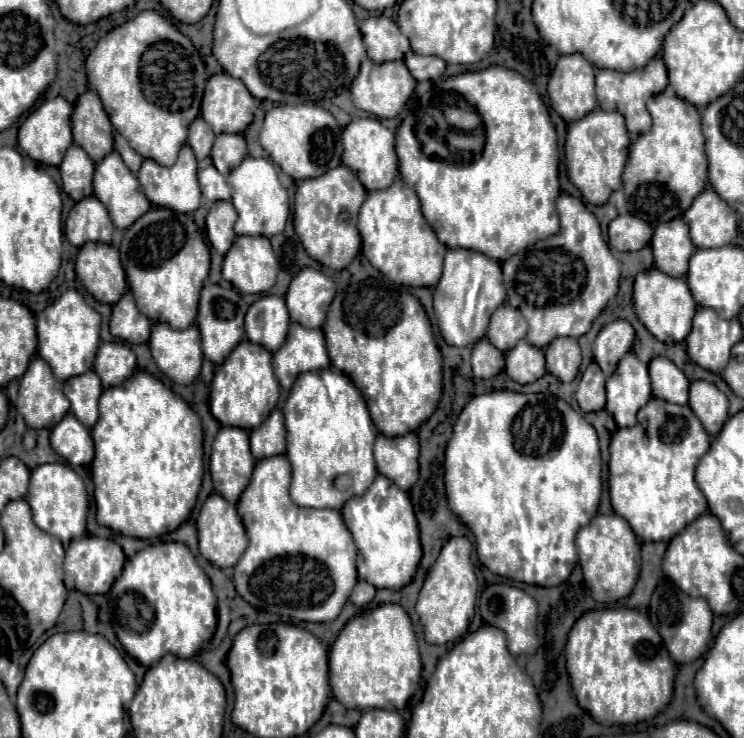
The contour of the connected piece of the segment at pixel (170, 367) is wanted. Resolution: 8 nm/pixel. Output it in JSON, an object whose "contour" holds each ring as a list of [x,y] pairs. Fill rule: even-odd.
{"contour":[[[158,322],[152,326],[148,344],[154,362],[172,382],[192,384],[194,378],[200,374],[204,358],[196,324],[184,330],[174,330],[166,322]]]}

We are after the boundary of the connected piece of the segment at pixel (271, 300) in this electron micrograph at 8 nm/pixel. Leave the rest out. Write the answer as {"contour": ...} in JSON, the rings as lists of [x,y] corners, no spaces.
{"contour":[[[266,294],[248,308],[244,328],[250,342],[256,342],[266,350],[276,352],[286,338],[288,324],[290,318],[284,298]]]}

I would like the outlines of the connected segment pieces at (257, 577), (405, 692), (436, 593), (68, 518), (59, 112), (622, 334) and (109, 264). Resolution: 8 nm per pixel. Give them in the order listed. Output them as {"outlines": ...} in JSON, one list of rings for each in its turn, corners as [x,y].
{"outlines":[[[[284,454],[262,458],[256,462],[252,482],[248,484],[248,490],[244,490],[244,494],[240,496],[240,502],[236,504],[250,540],[240,562],[234,566],[236,592],[254,608],[264,608],[268,612],[278,614],[290,612],[292,620],[300,622],[336,620],[342,606],[348,600],[348,594],[352,592],[352,586],[356,586],[358,582],[356,546],[338,510],[302,508],[292,502],[288,488],[290,488],[290,462]]],[[[380,604],[370,612],[358,614],[342,628],[338,638],[334,640],[330,654],[328,654],[328,666],[330,666],[330,688],[338,702],[342,702],[346,708],[384,708],[384,710],[402,710],[408,702],[408,698],[414,694],[420,682],[420,652],[416,644],[416,634],[412,630],[410,616],[400,604]]],[[[466,536],[450,538],[442,546],[434,566],[428,570],[428,576],[424,580],[424,586],[416,602],[416,612],[424,626],[424,638],[430,644],[454,642],[468,632],[478,596],[478,582],[470,554],[472,554],[472,542]]],[[[40,464],[32,470],[30,488],[26,502],[32,508],[34,522],[44,532],[56,536],[66,546],[72,538],[82,538],[86,534],[86,512],[88,512],[88,494],[82,478],[66,464]]],[[[62,96],[46,100],[20,126],[20,130],[18,130],[18,144],[20,144],[20,148],[36,162],[58,166],[62,162],[64,152],[68,150],[68,146],[72,146],[70,114],[72,114],[72,104],[68,104]]],[[[614,320],[606,324],[594,340],[594,360],[606,376],[610,376],[620,358],[630,352],[634,342],[634,328],[626,320]]],[[[84,244],[76,258],[76,276],[84,288],[104,304],[116,304],[128,290],[118,248],[112,244]]]]}

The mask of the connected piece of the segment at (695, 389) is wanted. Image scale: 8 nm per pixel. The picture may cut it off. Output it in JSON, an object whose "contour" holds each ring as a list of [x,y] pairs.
{"contour":[[[696,380],[690,384],[690,408],[700,418],[708,434],[716,436],[728,418],[728,398],[716,388],[716,384],[706,380]]]}

